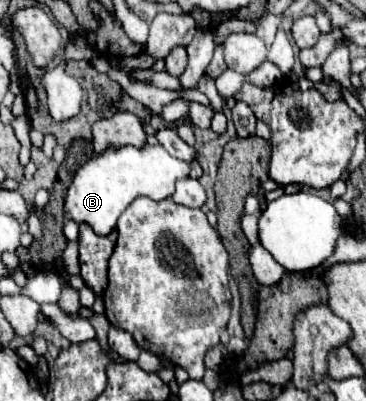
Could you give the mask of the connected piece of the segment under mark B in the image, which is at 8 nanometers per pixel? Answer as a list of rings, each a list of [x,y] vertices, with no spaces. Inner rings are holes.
[[[145,145],[143,149],[121,147],[109,149],[103,155],[89,159],[73,177],[65,197],[65,219],[87,223],[97,235],[109,235],[121,213],[137,199],[149,197],[153,201],[169,199],[175,191],[175,181],[189,175],[189,163],[173,159],[161,145]]]

